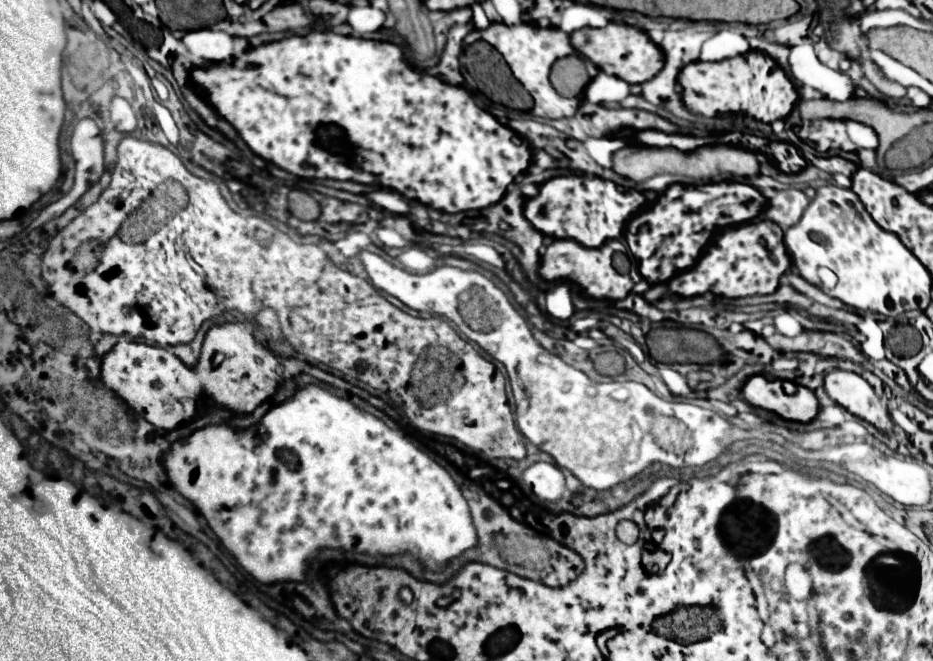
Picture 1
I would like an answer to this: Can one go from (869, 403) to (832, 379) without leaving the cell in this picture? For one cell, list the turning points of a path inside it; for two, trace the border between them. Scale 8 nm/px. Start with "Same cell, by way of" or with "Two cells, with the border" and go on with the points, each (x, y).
Same cell, by way of (843, 380)

